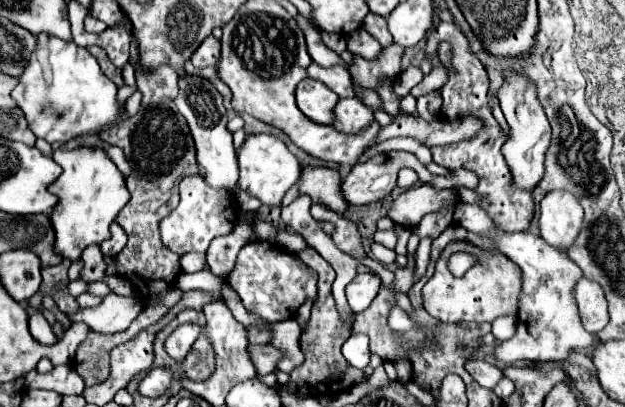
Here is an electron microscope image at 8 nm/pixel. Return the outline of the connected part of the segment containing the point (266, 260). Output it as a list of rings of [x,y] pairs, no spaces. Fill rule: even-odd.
[[[251,241],[239,251],[237,265],[229,273],[229,285],[237,291],[245,309],[266,323],[266,328],[262,330],[247,328],[249,345],[269,344],[272,336],[268,328],[270,324],[295,317],[295,311],[307,299],[317,299],[317,273],[311,267],[299,263],[281,247],[275,245],[273,249],[269,241]],[[264,319],[267,319],[267,322]]]

